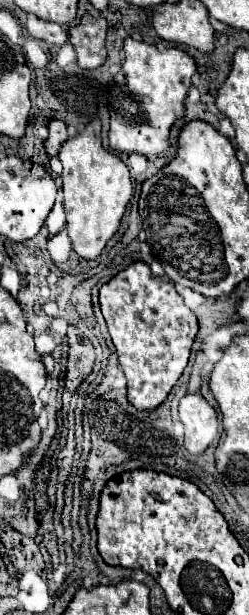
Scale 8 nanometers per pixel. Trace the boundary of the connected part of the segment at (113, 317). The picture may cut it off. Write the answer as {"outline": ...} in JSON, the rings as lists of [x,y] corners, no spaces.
{"outline":[[[141,260],[133,262],[123,272],[113,276],[107,284],[103,284],[99,290],[99,300],[111,340],[119,354],[119,364],[127,376],[129,402],[139,410],[153,410],[167,398],[167,394],[183,374],[183,368],[187,366],[189,350],[197,336],[197,318],[183,304],[183,298],[179,296],[175,286],[167,280],[161,280],[159,276],[153,276],[151,268]]]}

